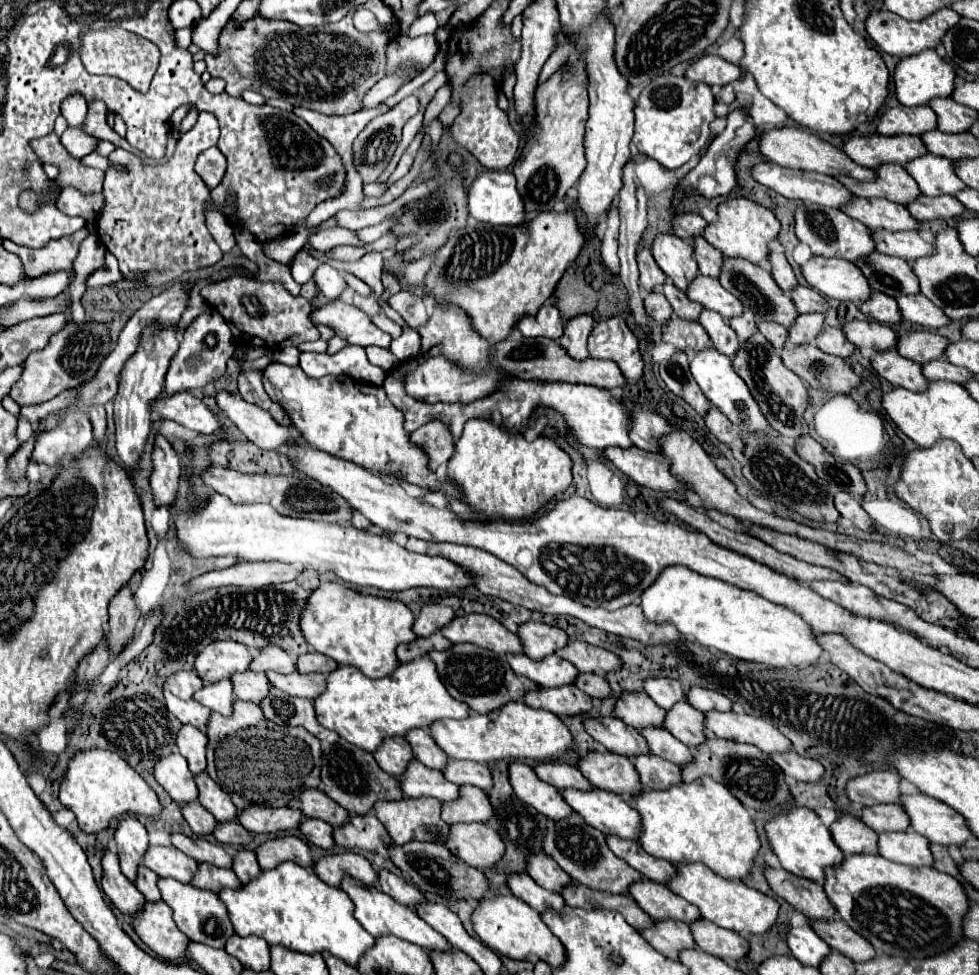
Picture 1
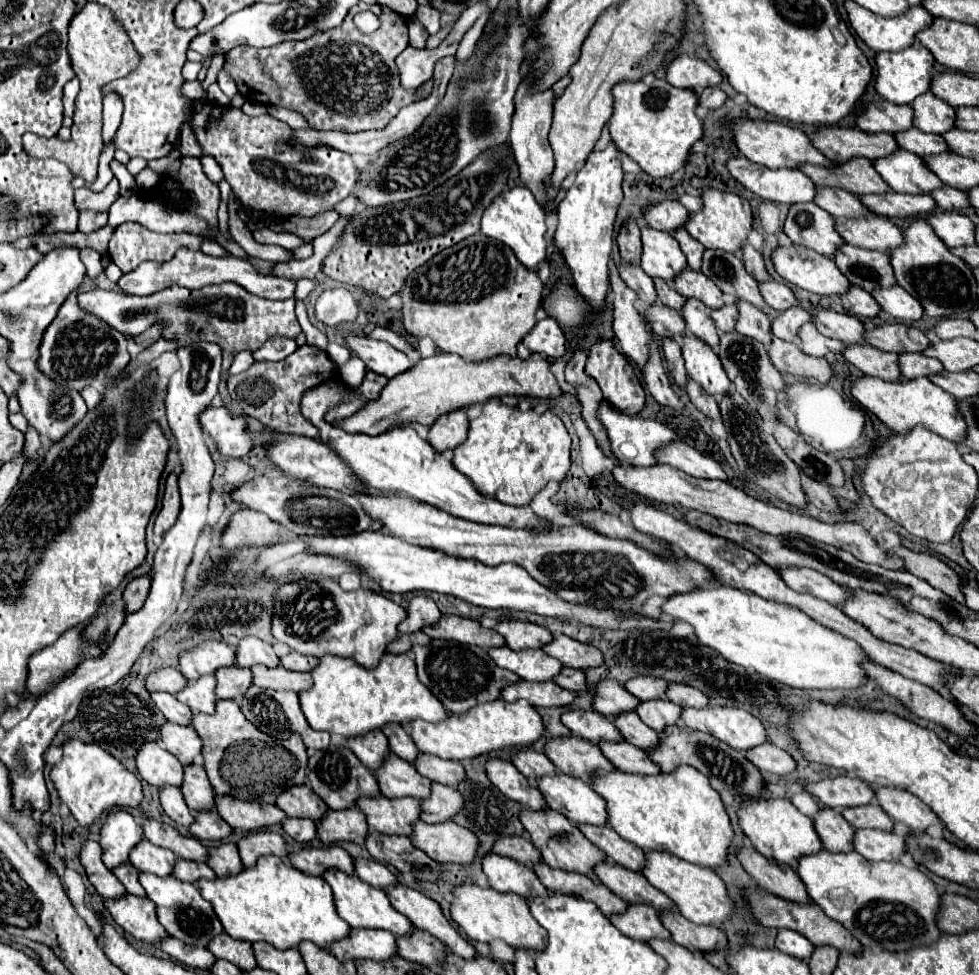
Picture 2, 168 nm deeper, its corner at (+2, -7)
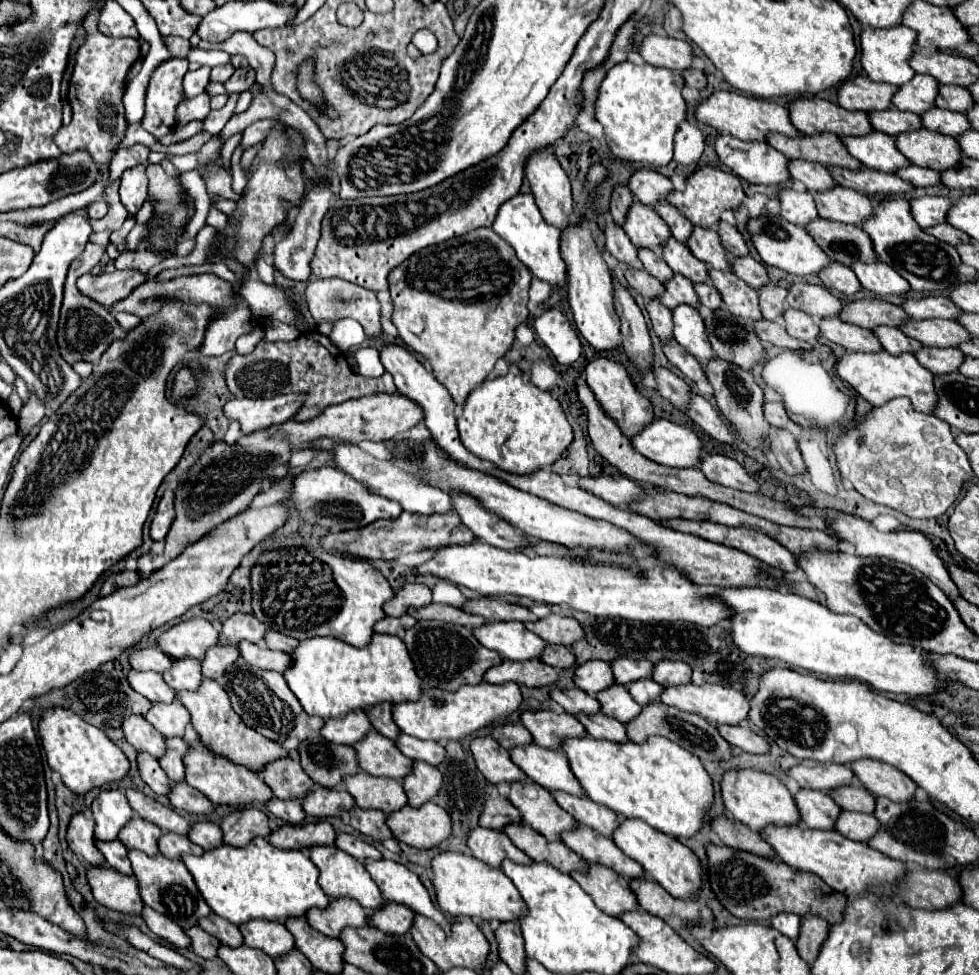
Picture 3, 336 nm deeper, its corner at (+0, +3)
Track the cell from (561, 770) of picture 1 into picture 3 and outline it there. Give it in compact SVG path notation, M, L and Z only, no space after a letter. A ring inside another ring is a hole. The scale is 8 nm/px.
M500 724L492 730L492 738L506 750L516 746L528 746L532 742L532 734L522 724Z

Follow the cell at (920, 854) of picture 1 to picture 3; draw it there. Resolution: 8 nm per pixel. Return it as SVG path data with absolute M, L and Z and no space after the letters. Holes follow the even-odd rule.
M844 810L836 822L836 832L856 842L868 842L870 838L876 836L878 830L880 830L880 822L872 814Z

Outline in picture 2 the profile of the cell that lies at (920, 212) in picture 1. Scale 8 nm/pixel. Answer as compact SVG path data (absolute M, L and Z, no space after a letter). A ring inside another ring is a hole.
M886 192L886 196L858 196L866 208L874 214L888 216L888 218L916 218L930 214L936 208L936 202L928 194L898 194Z

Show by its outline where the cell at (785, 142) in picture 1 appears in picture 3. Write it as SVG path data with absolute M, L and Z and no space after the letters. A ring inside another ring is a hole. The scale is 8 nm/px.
M714 92L708 100L700 102L696 108L696 118L712 128L716 128L722 134L730 134L734 138L746 140L746 142L766 142L768 132L780 132L788 138L800 138L802 134L794 128L790 122L790 114L786 108L780 104L768 102L768 100L758 100L746 94L738 92Z

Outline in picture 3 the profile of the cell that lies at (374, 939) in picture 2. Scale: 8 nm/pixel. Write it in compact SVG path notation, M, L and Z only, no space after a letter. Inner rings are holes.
M332 900L328 910L312 910L312 914L308 914L308 924L324 936L338 938L344 928L370 926L370 918L358 902Z

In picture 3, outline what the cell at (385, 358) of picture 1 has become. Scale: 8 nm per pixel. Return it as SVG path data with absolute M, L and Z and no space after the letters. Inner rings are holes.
M302 332L292 342L260 342L252 354L230 358L224 370L228 390L238 398L274 398L280 394L302 394L304 402L294 414L294 420L306 422L322 414L330 404L342 404L352 398L362 398L374 392L394 392L392 374L384 372L378 378L356 374L342 350L320 332Z

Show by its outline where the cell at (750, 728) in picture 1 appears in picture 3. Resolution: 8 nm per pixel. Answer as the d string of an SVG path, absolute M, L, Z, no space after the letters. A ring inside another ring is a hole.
M720 684L670 686L662 694L662 702L678 710L698 714L714 726L740 726L748 720L750 712L750 704L744 694Z

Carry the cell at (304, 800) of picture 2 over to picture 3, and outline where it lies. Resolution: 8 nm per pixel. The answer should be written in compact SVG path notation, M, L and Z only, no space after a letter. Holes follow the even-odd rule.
M284 758L284 762L272 762L272 766L266 766L264 770L264 782L272 788L274 796L280 800L302 800L308 790L312 790L316 784L312 778L302 770L300 762L292 758Z

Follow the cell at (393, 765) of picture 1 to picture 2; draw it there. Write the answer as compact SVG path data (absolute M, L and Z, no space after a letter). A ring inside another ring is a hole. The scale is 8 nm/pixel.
M366 732L362 740L346 740L346 746L370 770L376 770L388 754L388 740L382 732L370 732L370 734Z

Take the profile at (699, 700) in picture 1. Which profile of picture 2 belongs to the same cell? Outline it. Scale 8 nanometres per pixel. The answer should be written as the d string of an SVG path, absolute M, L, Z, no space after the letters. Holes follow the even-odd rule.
M668 684L666 698L682 708L704 708L710 704L710 700L700 690L688 684Z

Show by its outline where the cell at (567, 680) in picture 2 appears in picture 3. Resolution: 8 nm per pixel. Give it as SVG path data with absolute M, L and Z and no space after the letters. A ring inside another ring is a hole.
M548 646L548 650L544 652L544 658L540 658L542 662L546 662L548 666L554 666L558 670L566 670L572 668L576 664L576 656L570 648L564 646Z

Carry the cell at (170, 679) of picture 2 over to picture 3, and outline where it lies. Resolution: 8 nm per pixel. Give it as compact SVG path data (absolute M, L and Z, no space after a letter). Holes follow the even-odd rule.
M142 648L142 650L132 650L130 652L130 664L134 670L140 670L140 672L148 672L148 670L154 670L154 672L166 672L172 668L172 658L168 658L168 654L164 654L162 650L156 650L156 648Z

